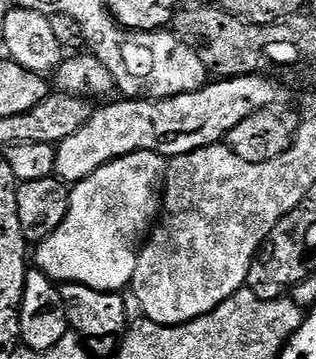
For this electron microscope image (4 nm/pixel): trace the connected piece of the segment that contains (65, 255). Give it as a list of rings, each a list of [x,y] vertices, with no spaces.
[[[139,150],[115,158],[113,162],[107,162],[86,180],[75,183],[68,196],[68,211],[62,224],[58,224],[54,233],[35,247],[34,266],[37,266],[46,277],[53,278],[56,284],[75,284],[113,292],[131,287],[140,247],[149,237],[162,209],[165,173],[166,160],[161,154]]]

